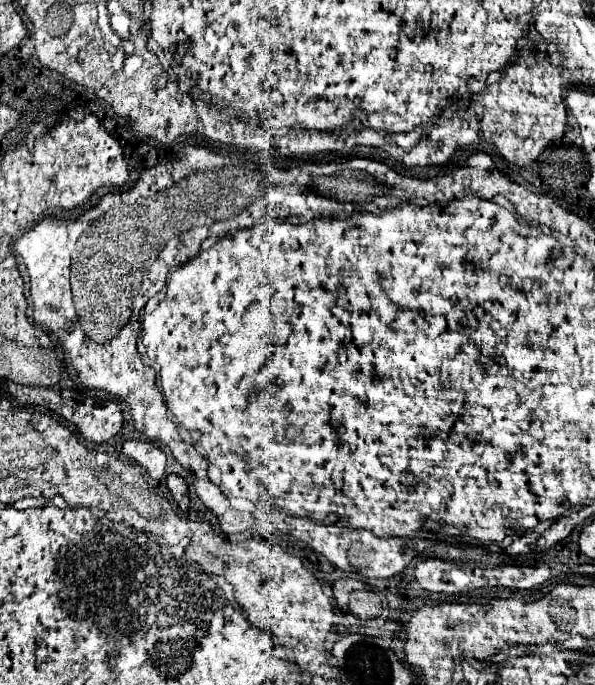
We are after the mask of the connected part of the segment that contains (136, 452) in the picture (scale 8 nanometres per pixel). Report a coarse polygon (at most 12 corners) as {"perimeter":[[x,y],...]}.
{"perimeter":[[126,441],[124,453],[162,479],[166,455],[156,441]]}

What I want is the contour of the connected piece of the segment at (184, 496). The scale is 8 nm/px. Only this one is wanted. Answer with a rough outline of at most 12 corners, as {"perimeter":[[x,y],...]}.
{"perimeter":[[168,475],[166,483],[182,511],[190,509],[186,481]]}

